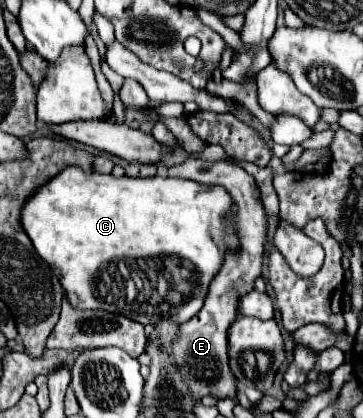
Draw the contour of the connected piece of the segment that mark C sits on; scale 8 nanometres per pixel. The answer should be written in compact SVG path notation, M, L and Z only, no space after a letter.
M71 166L27 200L21 224L37 254L53 268L55 276L59 270L63 290L67 290L75 308L123 312L123 316L143 324L157 324L163 318L183 324L201 310L209 284L221 270L227 252L239 250L235 230L225 222L227 210L231 210L231 196L221 186L199 186L197 182L169 176L115 178Z

